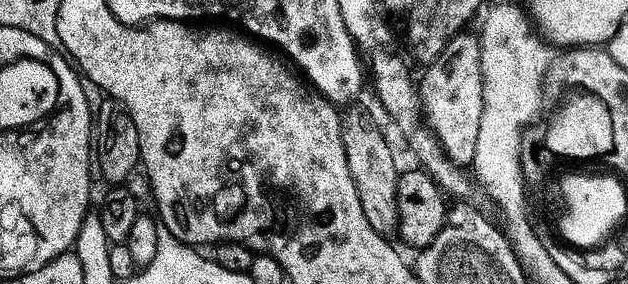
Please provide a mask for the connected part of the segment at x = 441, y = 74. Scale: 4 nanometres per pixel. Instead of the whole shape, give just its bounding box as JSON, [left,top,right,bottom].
[418,32,484,168]

